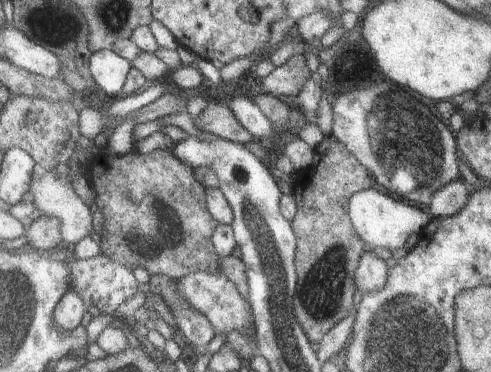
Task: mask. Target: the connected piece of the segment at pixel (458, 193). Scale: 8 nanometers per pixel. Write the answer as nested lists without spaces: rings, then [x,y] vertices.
[[[455,180],[439,188],[439,192],[435,192],[431,202],[427,204],[427,210],[433,214],[433,218],[451,218],[459,214],[467,202],[469,202],[469,190],[465,188],[463,182]]]

